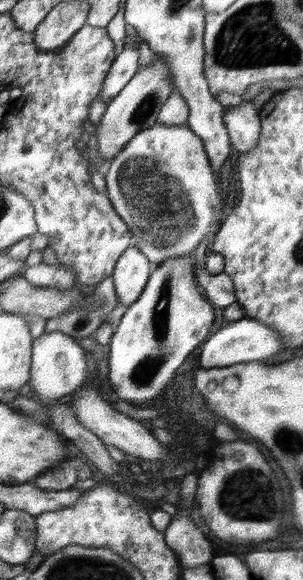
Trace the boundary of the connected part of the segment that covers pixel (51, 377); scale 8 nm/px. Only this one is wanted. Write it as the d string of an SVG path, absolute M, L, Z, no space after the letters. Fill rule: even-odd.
M64 332L43 333L32 342L29 384L36 398L53 401L75 392L87 378L88 356L78 340Z

